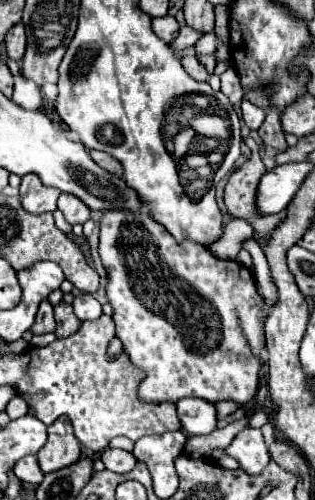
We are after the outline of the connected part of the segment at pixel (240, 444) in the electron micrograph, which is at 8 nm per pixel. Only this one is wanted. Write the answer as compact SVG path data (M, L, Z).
M259 428L241 430L233 438L233 442L225 448L225 452L237 458L241 468L249 474L261 474L261 470L264 470L270 461L268 449Z

